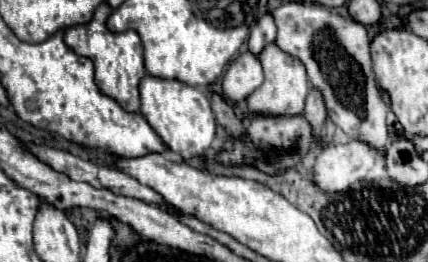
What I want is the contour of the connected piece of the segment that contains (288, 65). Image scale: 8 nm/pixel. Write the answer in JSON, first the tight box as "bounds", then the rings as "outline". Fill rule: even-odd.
{"bounds":[247,44,309,116],"outline":[[[267,44],[259,56],[265,72],[265,82],[247,98],[247,108],[251,114],[269,114],[269,116],[289,116],[289,114],[301,114],[305,106],[305,96],[309,92],[309,78],[305,72],[305,66],[295,56],[289,56],[287,52],[281,52],[277,44]]]}

